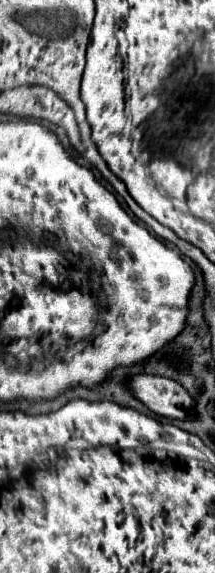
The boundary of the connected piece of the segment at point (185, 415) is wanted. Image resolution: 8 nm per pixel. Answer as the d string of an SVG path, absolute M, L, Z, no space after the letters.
M139 374L131 378L131 388L135 396L159 416L171 420L189 420L189 416L195 412L191 394L175 380Z

